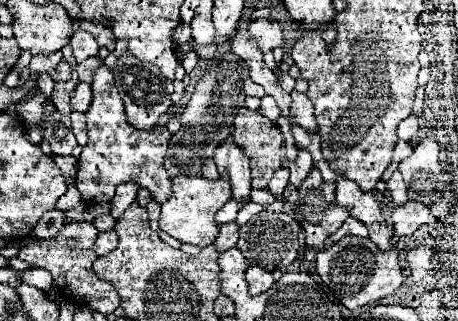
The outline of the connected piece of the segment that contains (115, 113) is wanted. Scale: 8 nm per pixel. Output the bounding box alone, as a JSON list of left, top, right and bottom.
[75,66,171,206]

